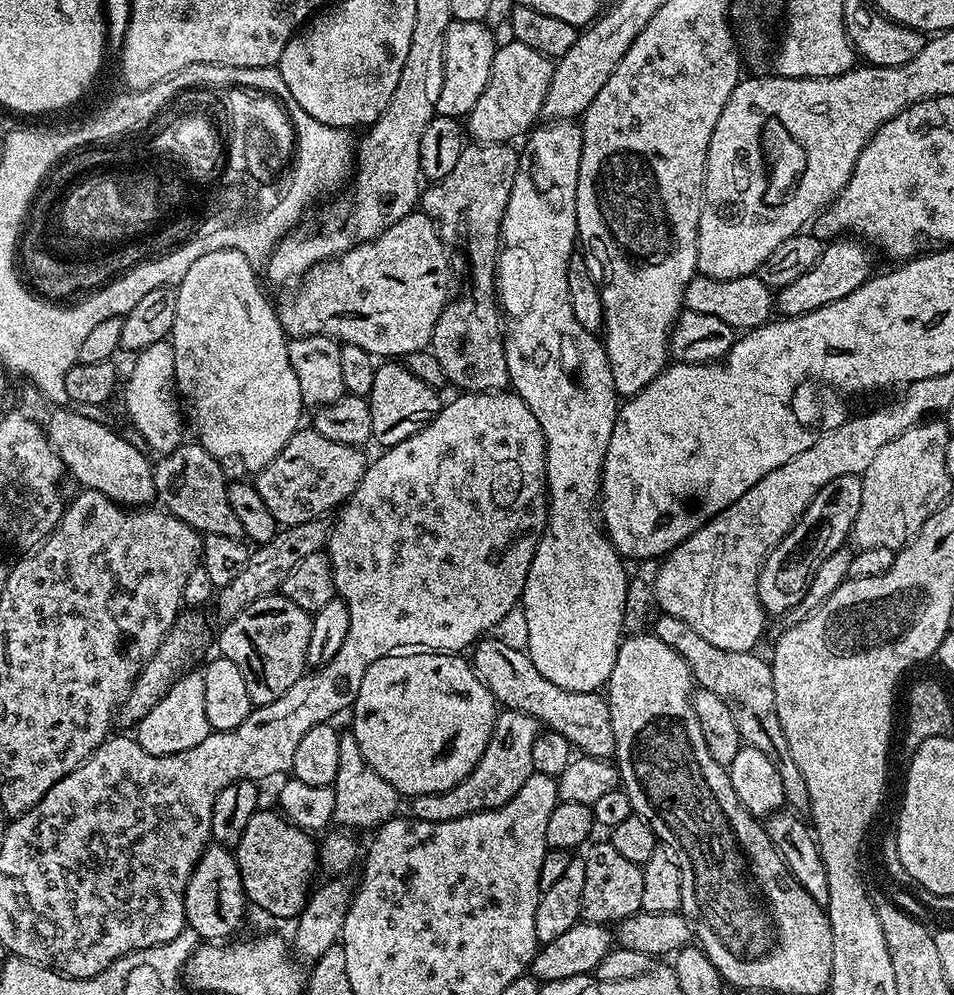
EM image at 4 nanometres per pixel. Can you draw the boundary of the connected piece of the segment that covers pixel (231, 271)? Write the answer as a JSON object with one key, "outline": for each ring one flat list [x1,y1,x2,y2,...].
{"outline":[[219,248,202,254,202,258,198,258,198,262,194,262,194,266,190,266,190,270,186,270,180,283,175,285,176,309,174,310,174,326,170,341,174,352,176,391,182,401,187,423,190,425,191,431,192,428,196,431,195,439,217,461,237,460,242,467,249,468,249,473,255,474,261,472,270,462,274,462,274,458,282,450,282,446,286,446,286,442,290,442,290,438,301,427,300,415,306,411,306,405,300,397,298,378,294,378,294,370,290,366,289,337,284,335,284,327,280,325,280,317,274,311,274,304,264,297,264,292,260,289,259,282,256,281,256,272,252,268,255,268,253,261,248,260,246,254,233,248]]}

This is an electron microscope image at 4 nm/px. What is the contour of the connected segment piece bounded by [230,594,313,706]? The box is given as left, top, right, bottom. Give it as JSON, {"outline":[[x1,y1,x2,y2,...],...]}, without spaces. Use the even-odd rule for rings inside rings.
{"outline":[[273,594,258,598,258,602,250,602,242,614,238,614,230,622,230,628,241,632,252,643,256,656,260,659,260,672,264,675,264,684,272,692,252,692,253,705,259,706,274,702,298,678,306,674,309,667,307,660,307,647,310,646,313,613,302,610,302,606,290,602,282,594]]}

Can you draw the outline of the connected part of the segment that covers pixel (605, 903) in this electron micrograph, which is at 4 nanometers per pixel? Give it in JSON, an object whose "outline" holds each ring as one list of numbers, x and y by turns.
{"outline":[[612,843,594,844,583,857,586,862,586,886,582,886,582,916,587,923,612,926,641,911,644,870,641,865,630,862,630,858,622,858]]}

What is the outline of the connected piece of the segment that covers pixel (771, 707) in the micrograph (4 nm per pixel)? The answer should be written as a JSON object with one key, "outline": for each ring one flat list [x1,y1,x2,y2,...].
{"outline":[[660,614,655,620,654,634,662,642,666,642,666,646,682,654,682,658,692,670,695,683,701,689,718,694,718,698,722,698,722,702,730,706,730,714,734,714,734,722,740,731,741,741,744,744,753,744,758,750,762,750,762,754,766,754,766,758,770,758,770,762,774,762,774,770,778,770,778,778,782,778,785,801,793,809,807,809,806,778,802,778,802,770,798,770,794,758,790,758,790,746,786,746,786,734,782,734,782,722,778,722,771,663,765,657,763,660,762,657,756,656,755,651,722,650,714,646,714,642,706,642,706,638,702,638,702,634,694,630,694,626,686,626,682,618]]}

